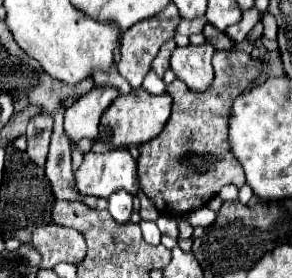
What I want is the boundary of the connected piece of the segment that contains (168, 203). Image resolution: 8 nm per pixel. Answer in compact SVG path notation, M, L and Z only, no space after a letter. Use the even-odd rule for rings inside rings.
M217 51L215 53L215 81L205 93L191 93L183 81L175 79L167 85L167 93L173 97L171 117L163 131L149 145L139 147L139 177L141 191L155 203L159 213L183 217L189 211L207 205L217 191L233 183L241 187L245 183L243 167L229 145L229 111L233 101L249 89L249 85L261 73L261 61L253 59L245 51Z

